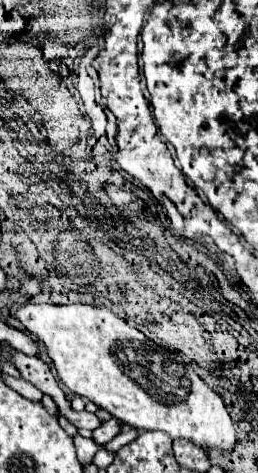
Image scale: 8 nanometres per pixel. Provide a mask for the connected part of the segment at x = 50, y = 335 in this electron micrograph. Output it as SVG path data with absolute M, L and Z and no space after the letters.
M25 304L21 310L17 310L17 318L31 334L35 334L47 346L49 358L57 368L57 376L75 396L95 402L99 408L107 410L113 418L121 420L123 424L135 430L161 430L167 432L173 440L185 438L203 450L213 448L219 452L231 452L235 448L237 444L235 422L229 416L223 398L217 392L213 392L193 372L191 362L179 352L169 352L157 346L143 332L129 326L111 310L85 306L85 304L69 304L69 306Z

